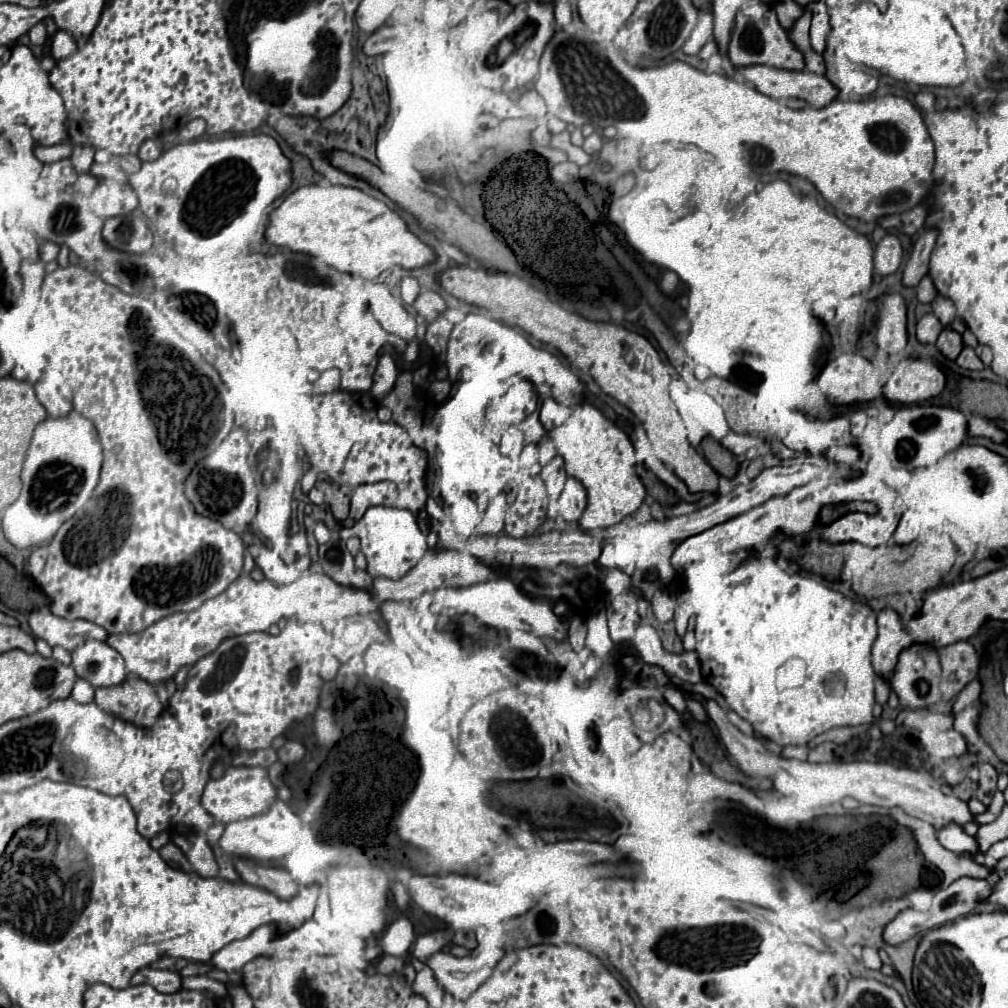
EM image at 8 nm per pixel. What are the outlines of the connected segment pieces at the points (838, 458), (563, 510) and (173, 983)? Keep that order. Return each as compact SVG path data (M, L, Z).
M832 447L826 453L830 459L834 459L836 463L846 463L852 465L858 461L858 449L856 447Z
M568 477L564 491L558 499L558 507L560 507L560 515L568 521L568 523L576 523L582 517L582 511L586 509L586 489L582 487L582 483L578 483L578 479Z
M152 967L138 969L130 981L130 985L142 985L142 983L150 983L156 991L162 991L162 993L176 993L182 987L178 973L152 969Z

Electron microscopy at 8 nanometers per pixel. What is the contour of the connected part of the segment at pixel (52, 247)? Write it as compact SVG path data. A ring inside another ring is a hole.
M42 243L40 245L40 257L42 257L42 261L44 263L48 263L48 261L54 261L56 257L58 257L58 251L60 251L60 245L56 245L56 243Z

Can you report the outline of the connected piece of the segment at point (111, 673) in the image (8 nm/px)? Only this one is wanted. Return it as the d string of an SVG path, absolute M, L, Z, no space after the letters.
M86 641L72 653L72 667L78 677L94 687L112 687L126 681L126 665L122 655L108 643Z

